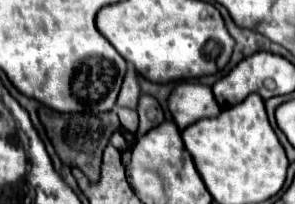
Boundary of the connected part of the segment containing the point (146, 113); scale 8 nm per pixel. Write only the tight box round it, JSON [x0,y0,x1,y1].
[138,94,164,136]

